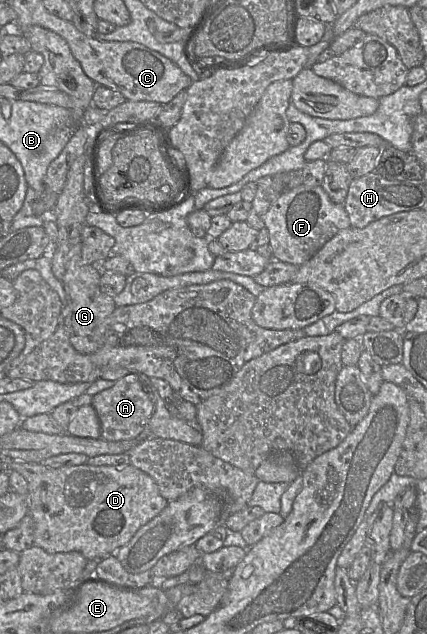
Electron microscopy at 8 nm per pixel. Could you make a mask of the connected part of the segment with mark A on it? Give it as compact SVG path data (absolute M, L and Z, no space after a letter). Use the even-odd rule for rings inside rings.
M129 374L114 381L113 386L93 395L91 406L99 418L101 438L108 441L135 439L146 429L154 412L150 383L143 383L137 375Z

